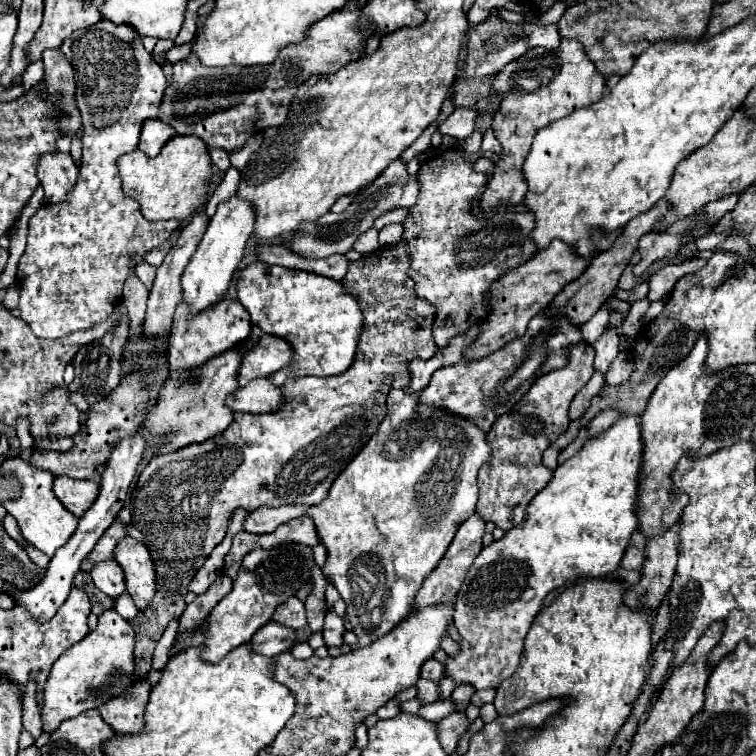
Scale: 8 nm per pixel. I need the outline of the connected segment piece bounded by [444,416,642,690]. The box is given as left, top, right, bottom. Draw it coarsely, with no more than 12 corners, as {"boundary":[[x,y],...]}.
{"boundary":[[620,416],[482,548],[456,686],[498,688],[544,598],[620,566],[642,432]]}

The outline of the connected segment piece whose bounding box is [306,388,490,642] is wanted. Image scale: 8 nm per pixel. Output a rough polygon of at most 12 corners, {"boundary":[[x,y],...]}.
{"boundary":[[392,388],[306,510],[358,642],[410,614],[490,458]]}

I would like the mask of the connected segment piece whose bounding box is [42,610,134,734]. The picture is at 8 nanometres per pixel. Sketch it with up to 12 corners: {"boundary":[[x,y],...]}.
{"boundary":[[104,612],[52,666],[42,732],[132,684],[132,626]]}

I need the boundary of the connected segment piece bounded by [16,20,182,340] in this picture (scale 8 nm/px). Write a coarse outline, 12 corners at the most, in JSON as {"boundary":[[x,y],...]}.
{"boundary":[[126,24],[74,32],[76,186],[28,222],[22,320],[66,338],[108,320],[148,222],[118,158],[168,86]]}

